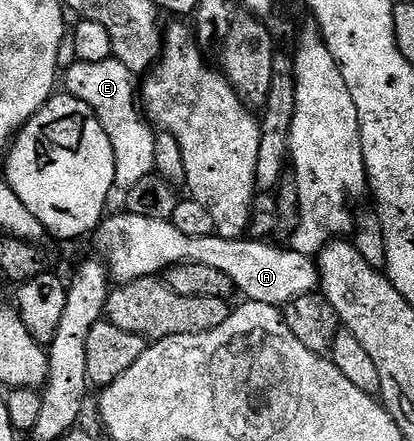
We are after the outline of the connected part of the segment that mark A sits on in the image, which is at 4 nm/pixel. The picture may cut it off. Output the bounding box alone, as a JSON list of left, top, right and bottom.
[94,213,320,308]

